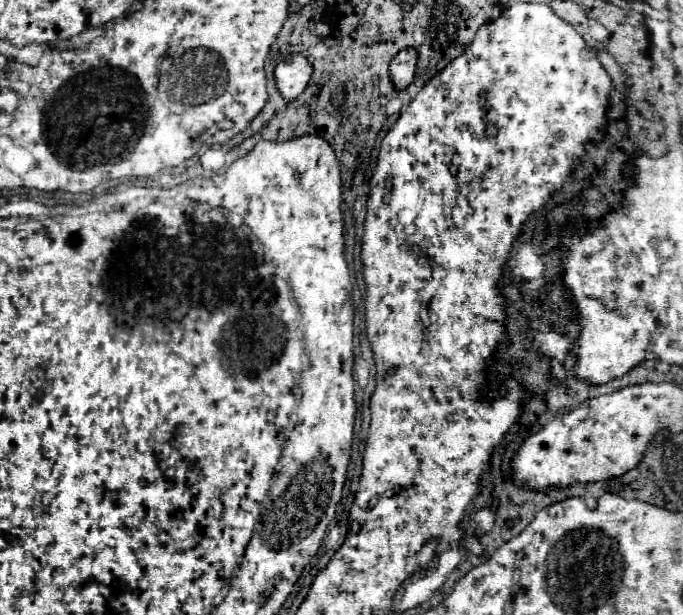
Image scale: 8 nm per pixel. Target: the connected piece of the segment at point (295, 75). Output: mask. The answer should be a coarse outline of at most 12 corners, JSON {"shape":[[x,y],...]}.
{"shape":[[300,53],[278,63],[274,77],[282,97],[294,101],[314,67]]}

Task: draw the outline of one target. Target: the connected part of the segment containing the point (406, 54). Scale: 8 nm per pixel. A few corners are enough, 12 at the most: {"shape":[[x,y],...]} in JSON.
{"shape":[[402,49],[390,63],[396,91],[412,83],[416,49]]}

